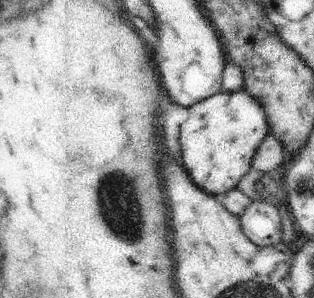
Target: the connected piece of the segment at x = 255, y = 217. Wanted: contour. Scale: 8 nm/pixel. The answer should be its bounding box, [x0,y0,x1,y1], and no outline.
[242,200,284,248]

